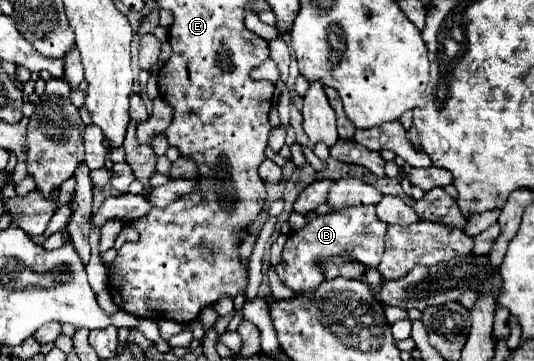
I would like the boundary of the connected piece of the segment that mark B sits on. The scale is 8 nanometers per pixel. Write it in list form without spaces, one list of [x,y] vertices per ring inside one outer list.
[[[375,205],[367,207],[353,207],[345,213],[327,213],[327,215],[317,215],[315,211],[305,215],[307,223],[303,229],[293,231],[287,237],[285,249],[283,249],[283,259],[279,265],[275,265],[275,271],[279,279],[291,287],[293,291],[315,291],[315,287],[323,279],[323,271],[319,271],[317,259],[323,257],[337,257],[343,253],[351,253],[355,259],[365,263],[367,267],[377,267],[379,259],[383,257],[383,243],[387,235],[387,223],[383,223],[377,213]]]

